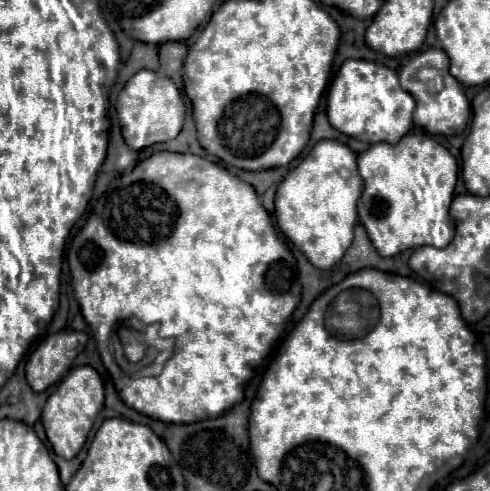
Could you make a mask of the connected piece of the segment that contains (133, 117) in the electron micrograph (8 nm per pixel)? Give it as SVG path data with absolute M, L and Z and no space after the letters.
M140 70L136 72L120 92L116 100L116 112L122 126L122 136L132 150L142 150L146 146L174 140L184 124L186 106L176 84L162 72Z

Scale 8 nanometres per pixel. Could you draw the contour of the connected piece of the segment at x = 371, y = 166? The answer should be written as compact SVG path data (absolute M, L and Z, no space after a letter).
M412 132L396 144L372 144L358 154L358 174L364 180L358 218L380 256L394 256L426 244L444 248L452 242L454 222L448 210L458 178L458 164L434 138Z

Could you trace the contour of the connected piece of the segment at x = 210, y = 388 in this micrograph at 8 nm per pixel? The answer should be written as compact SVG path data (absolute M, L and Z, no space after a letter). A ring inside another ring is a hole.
M156 152L154 156L142 160L130 174L122 174L120 178L112 180L106 194L100 196L98 202L94 204L92 216L88 218L84 228L80 230L80 234L72 240L68 256L70 256L68 266L70 266L72 280L74 280L76 300L80 302L80 310L82 310L84 320L88 322L88 326L94 332L94 338L98 342L98 352L100 352L102 362L108 368L110 376L114 378L114 386L116 386L118 396L132 410L142 412L142 414L146 414L154 420L160 420L160 422L188 424L188 422L200 422L204 418L216 418L224 410L228 410L236 402L240 402L244 398L244 384L252 378L254 368L268 356L272 344L278 340L278 336L282 332L282 330L278 330L278 326L284 328L288 316L294 312L294 308L300 302L300 284L296 284L296 276L294 276L294 272L296 272L294 256L288 252L286 244L278 238L278 234L270 222L270 214L262 208L262 202L256 196L254 188L250 184L242 182L240 178L236 178L234 174L230 174L226 168L222 168L206 158L194 156L194 154ZM130 316L136 316L146 326L155 324L158 336L174 338L172 358L166 362L166 366L162 368L162 372L158 376L144 376L142 371L133 375L122 374L118 364L114 362L112 354L108 352L108 334L110 334L112 326L118 320L126 320Z

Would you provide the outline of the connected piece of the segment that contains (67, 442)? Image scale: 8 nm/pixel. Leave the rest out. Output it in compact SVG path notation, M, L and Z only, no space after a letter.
M92 366L72 368L66 374L66 378L58 384L54 394L48 398L41 415L46 436L48 436L52 448L58 456L70 460L82 450L82 446L84 446L84 442L92 430L94 418L96 418L98 410L104 405L104 392L103 381L100 380L98 372Z

